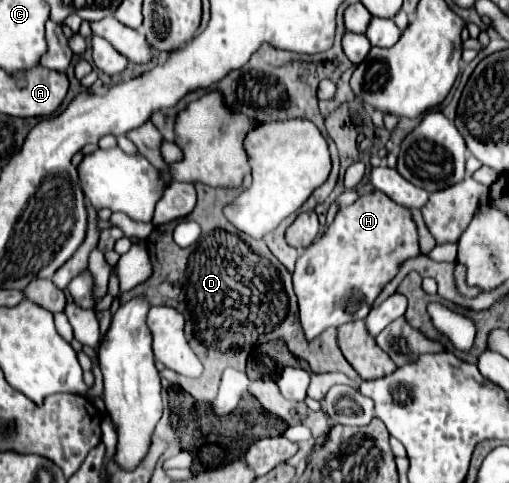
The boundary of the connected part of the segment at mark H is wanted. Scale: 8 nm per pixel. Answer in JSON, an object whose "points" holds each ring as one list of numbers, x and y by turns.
{"points":[[382,192,366,194,366,196,360,196,352,206,340,208,330,228,298,258,298,264,294,270,294,292,298,296,300,322,302,322,306,340,318,338,330,326,338,328,346,322,366,318,380,290,396,276,398,266,418,255,420,255,418,232,410,212,394,204,386,194]]}

